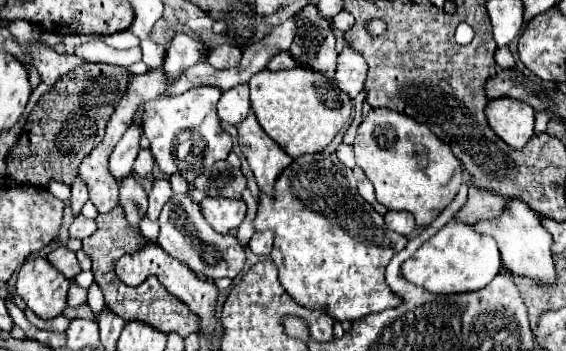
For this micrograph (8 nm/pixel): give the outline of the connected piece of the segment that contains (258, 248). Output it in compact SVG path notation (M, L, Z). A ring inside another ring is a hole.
M254 232L248 246L258 256L270 256L272 246L274 246L274 234L272 232Z

